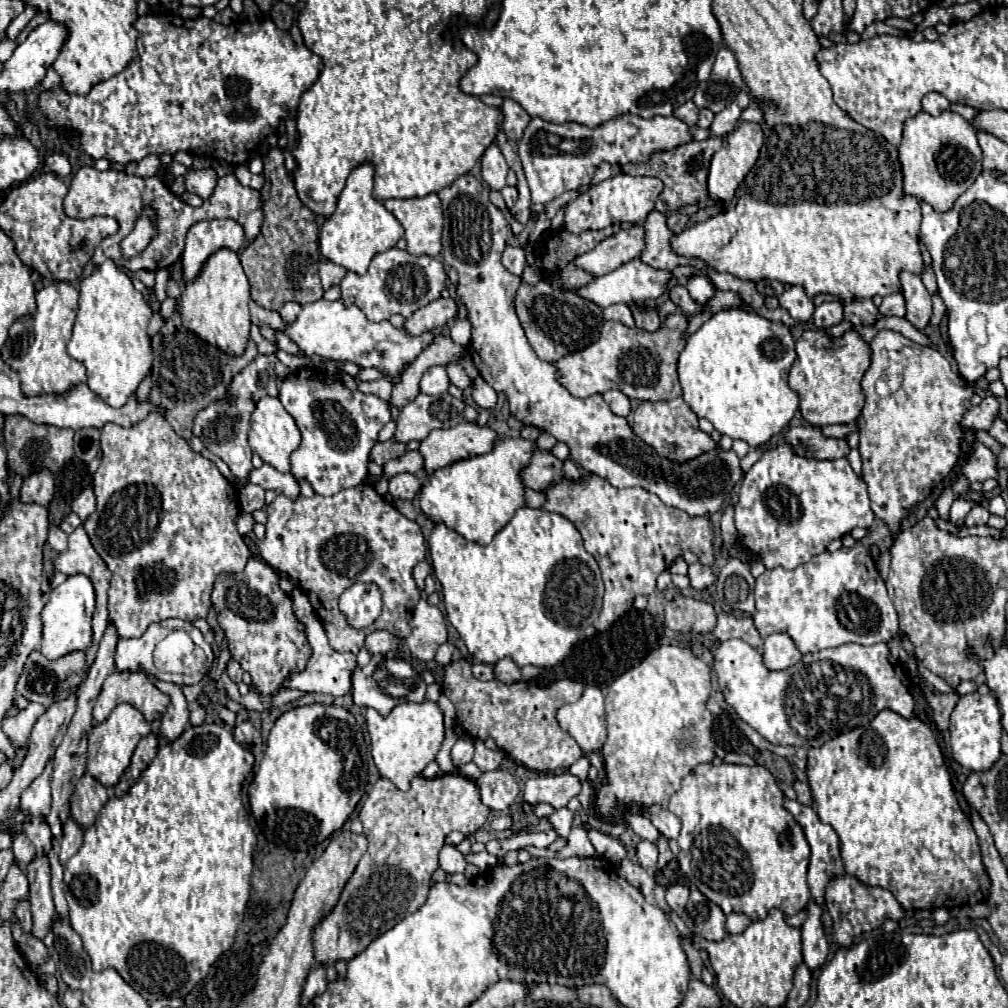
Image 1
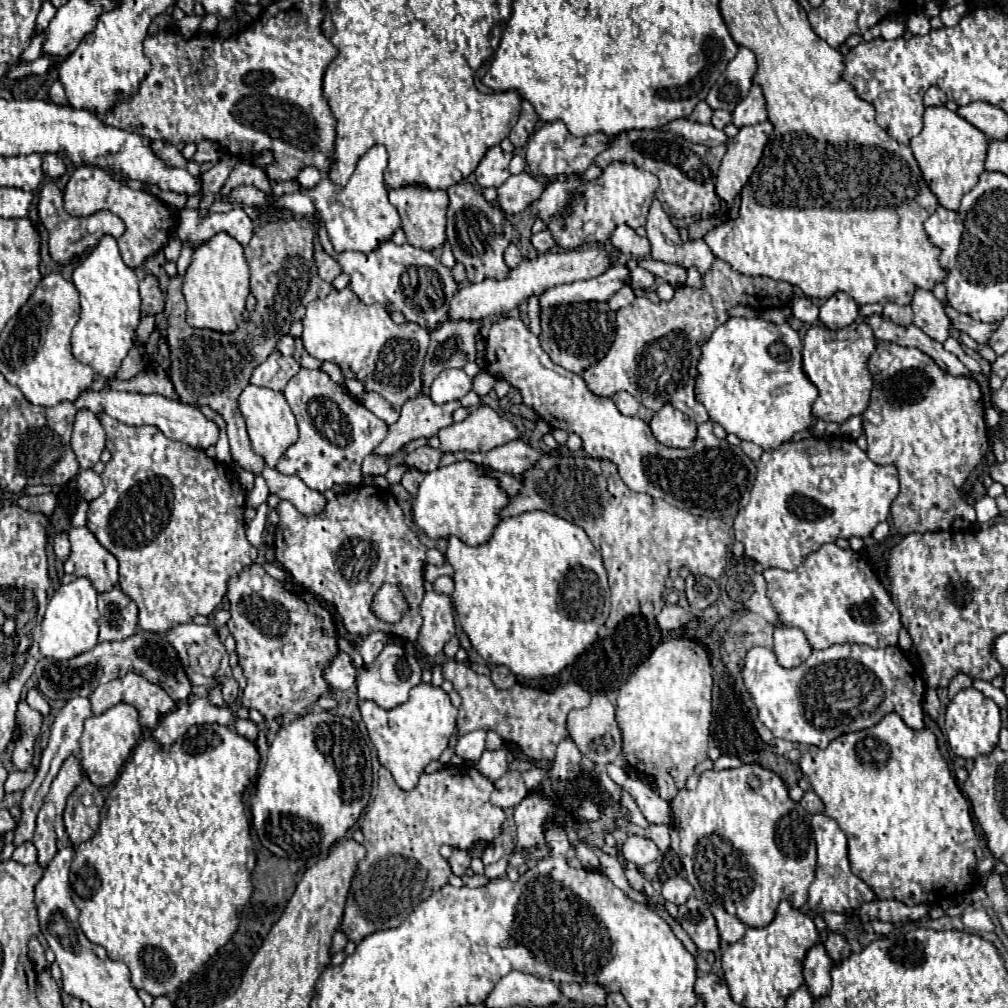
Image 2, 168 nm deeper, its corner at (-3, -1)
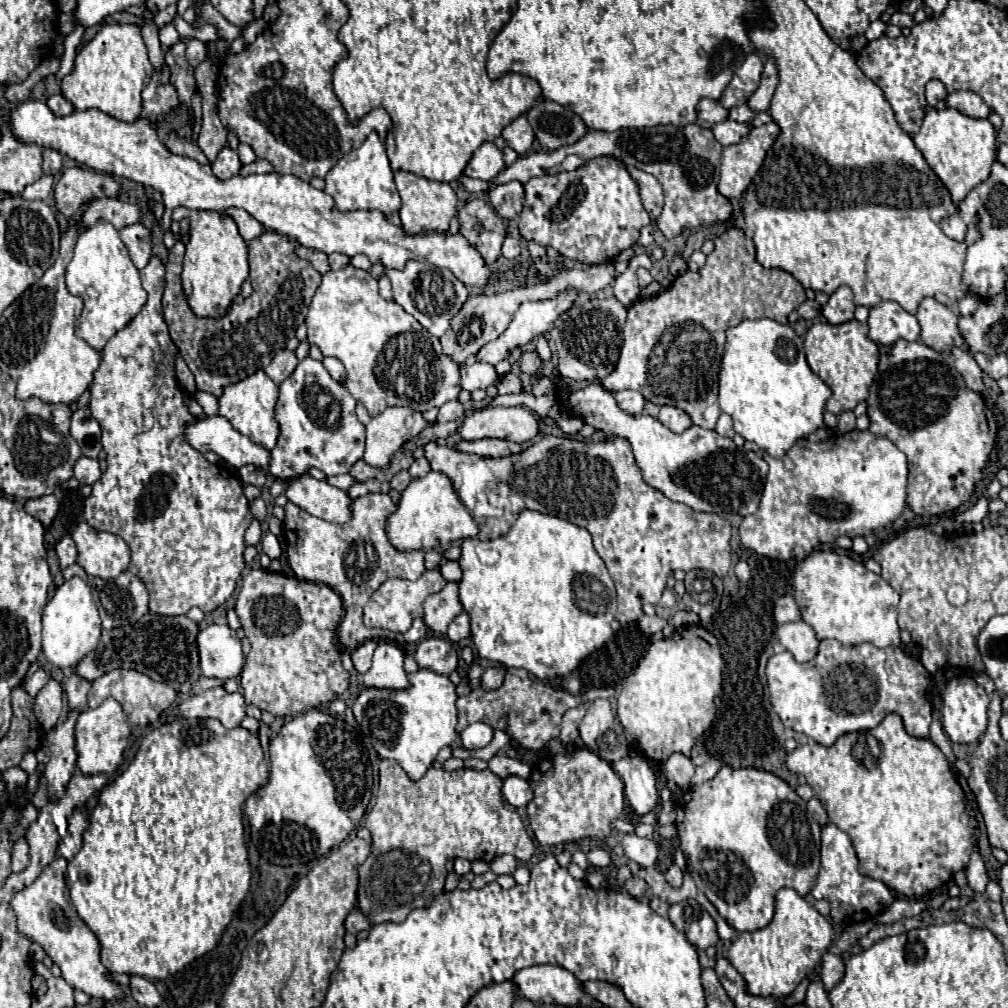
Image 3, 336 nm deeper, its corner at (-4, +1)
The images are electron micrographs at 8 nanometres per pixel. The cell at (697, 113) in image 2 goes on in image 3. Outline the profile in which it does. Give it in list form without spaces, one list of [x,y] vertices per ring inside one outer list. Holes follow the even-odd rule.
[[[702,99],[698,103],[698,125],[704,129],[712,129],[716,123],[728,119],[728,109],[724,109],[718,101],[714,99]]]

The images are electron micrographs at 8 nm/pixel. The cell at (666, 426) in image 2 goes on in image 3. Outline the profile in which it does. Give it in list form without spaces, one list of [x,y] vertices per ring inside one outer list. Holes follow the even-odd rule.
[[[666,405],[660,407],[658,421],[662,425],[666,425],[674,433],[682,433],[682,431],[686,431],[692,425],[690,417],[682,409],[678,409],[678,407],[666,407]]]

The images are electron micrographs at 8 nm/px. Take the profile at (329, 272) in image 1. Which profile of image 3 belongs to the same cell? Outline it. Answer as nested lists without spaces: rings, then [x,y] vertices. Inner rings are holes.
[[[296,245],[296,255],[300,259],[306,259],[310,261],[310,265],[320,271],[320,273],[326,273],[330,267],[328,267],[328,255],[322,253],[322,251],[316,251],[316,249],[308,249],[308,247],[302,247],[302,245]]]

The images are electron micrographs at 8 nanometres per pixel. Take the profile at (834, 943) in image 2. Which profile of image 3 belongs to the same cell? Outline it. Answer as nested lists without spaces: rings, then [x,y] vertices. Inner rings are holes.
[[[824,953],[822,957],[822,983],[826,991],[832,991],[836,983],[844,977],[844,961],[840,955],[834,953]]]

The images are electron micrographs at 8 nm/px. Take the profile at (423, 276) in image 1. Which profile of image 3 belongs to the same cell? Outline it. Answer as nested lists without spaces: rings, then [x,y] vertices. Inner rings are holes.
[[[408,261],[406,269],[396,271],[396,269],[386,269],[382,265],[372,265],[372,273],[376,277],[380,277],[382,273],[386,273],[392,281],[392,295],[394,301],[398,305],[402,305],[412,317],[416,317],[416,321],[426,327],[432,335],[442,337],[444,331],[450,327],[450,319],[460,311],[460,307],[466,303],[468,299],[468,289],[464,287],[464,283],[460,283],[452,271],[448,269],[440,269],[432,263],[420,263],[420,261]],[[434,279],[436,279],[436,289],[434,289]]]

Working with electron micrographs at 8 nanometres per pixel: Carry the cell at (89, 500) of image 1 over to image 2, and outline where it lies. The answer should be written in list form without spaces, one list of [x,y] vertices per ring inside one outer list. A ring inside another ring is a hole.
[[[87,469],[87,471],[81,471],[77,475],[77,489],[81,493],[81,497],[91,503],[93,499],[101,497],[103,495],[103,483],[101,483],[101,477],[93,471],[93,469]]]

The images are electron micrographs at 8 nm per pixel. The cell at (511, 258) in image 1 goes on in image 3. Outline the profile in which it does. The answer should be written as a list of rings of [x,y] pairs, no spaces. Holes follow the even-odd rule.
[[[506,235],[504,243],[502,243],[502,255],[510,261],[516,259],[520,255],[520,239],[514,235]]]

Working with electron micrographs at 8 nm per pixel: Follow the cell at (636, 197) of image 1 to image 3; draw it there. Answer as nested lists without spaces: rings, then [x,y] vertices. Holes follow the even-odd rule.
[[[602,155],[576,171],[530,179],[524,183],[524,191],[524,209],[518,219],[520,235],[542,247],[554,247],[562,257],[586,265],[612,261],[620,251],[634,245],[640,229],[650,223],[650,215],[638,195],[638,185],[614,157]]]

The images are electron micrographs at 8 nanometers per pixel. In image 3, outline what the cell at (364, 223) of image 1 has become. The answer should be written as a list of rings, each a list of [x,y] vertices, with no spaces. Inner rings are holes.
[[[372,131],[366,141],[346,153],[326,175],[326,189],[328,195],[336,201],[336,209],[340,211],[356,211],[356,209],[380,209],[386,217],[390,217],[394,211],[400,209],[400,195],[394,185],[392,167],[386,157],[386,147],[380,141],[378,133]]]

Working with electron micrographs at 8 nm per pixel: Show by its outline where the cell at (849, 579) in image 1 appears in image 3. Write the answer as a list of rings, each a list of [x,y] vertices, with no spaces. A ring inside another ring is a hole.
[[[816,551],[812,553],[804,563],[800,563],[794,571],[794,599],[800,605],[802,619],[812,625],[816,631],[816,637],[822,639],[836,639],[846,647],[872,643],[876,647],[888,647],[900,645],[900,629],[896,623],[898,617],[898,593],[892,591],[892,587],[876,573],[868,571],[860,561],[850,559],[848,555],[838,555],[836,551]]]

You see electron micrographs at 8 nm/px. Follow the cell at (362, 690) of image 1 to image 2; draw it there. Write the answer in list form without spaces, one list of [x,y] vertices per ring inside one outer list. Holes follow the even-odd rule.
[[[393,643],[387,645],[371,665],[365,665],[363,669],[357,671],[359,699],[375,701],[381,709],[393,709],[405,703],[411,687],[419,683],[421,683],[421,665],[417,663],[415,657],[407,655],[403,647]],[[397,659],[405,659],[409,675],[405,673],[405,677],[399,677],[391,665],[385,667],[385,661],[397,663]],[[381,667],[385,667],[385,671]]]

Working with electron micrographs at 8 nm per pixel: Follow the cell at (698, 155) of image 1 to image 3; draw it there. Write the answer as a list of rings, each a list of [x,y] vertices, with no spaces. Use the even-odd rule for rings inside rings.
[[[658,125],[658,127],[644,127],[644,129],[620,129],[612,133],[588,131],[586,137],[582,137],[574,145],[560,147],[550,153],[540,151],[540,153],[528,153],[518,157],[512,165],[500,171],[496,179],[488,181],[488,189],[510,181],[526,183],[530,177],[540,177],[544,173],[574,171],[576,167],[600,155],[622,159],[626,165],[652,173],[658,179],[658,183],[664,189],[664,209],[662,215],[656,219],[656,225],[666,239],[672,239],[686,229],[724,223],[732,215],[730,201],[722,197],[716,189],[720,177],[722,145],[714,139],[710,129],[702,129],[698,125],[686,125],[686,127]]]

